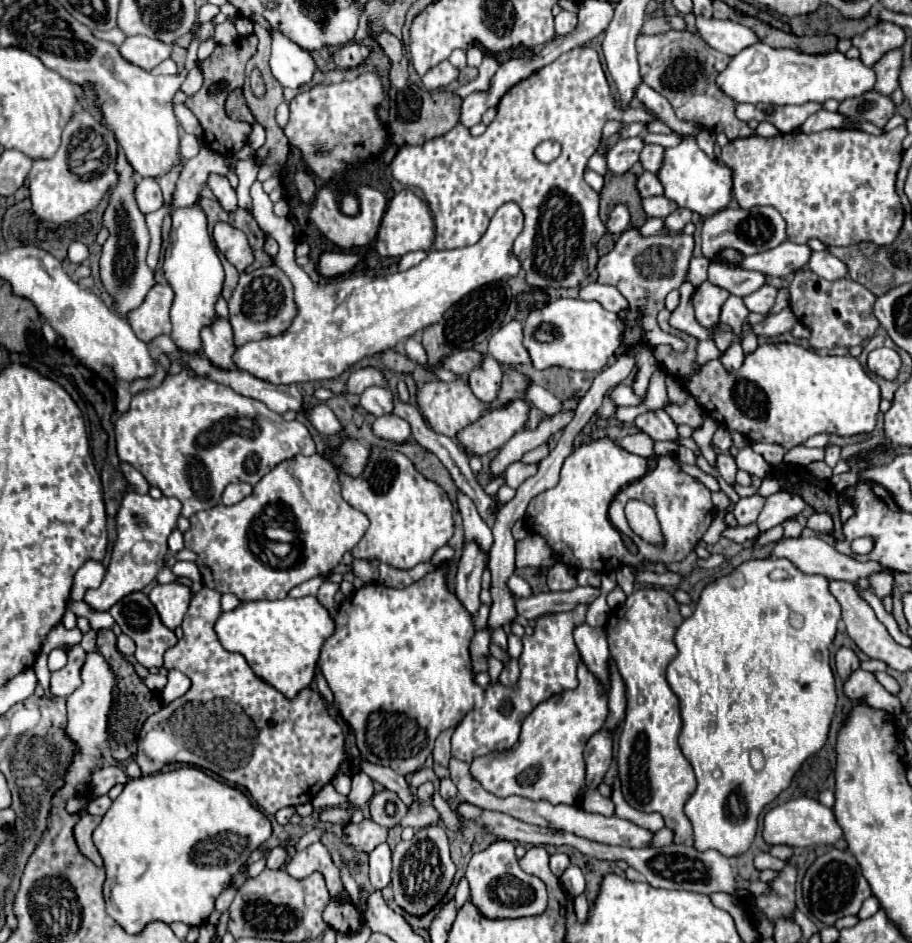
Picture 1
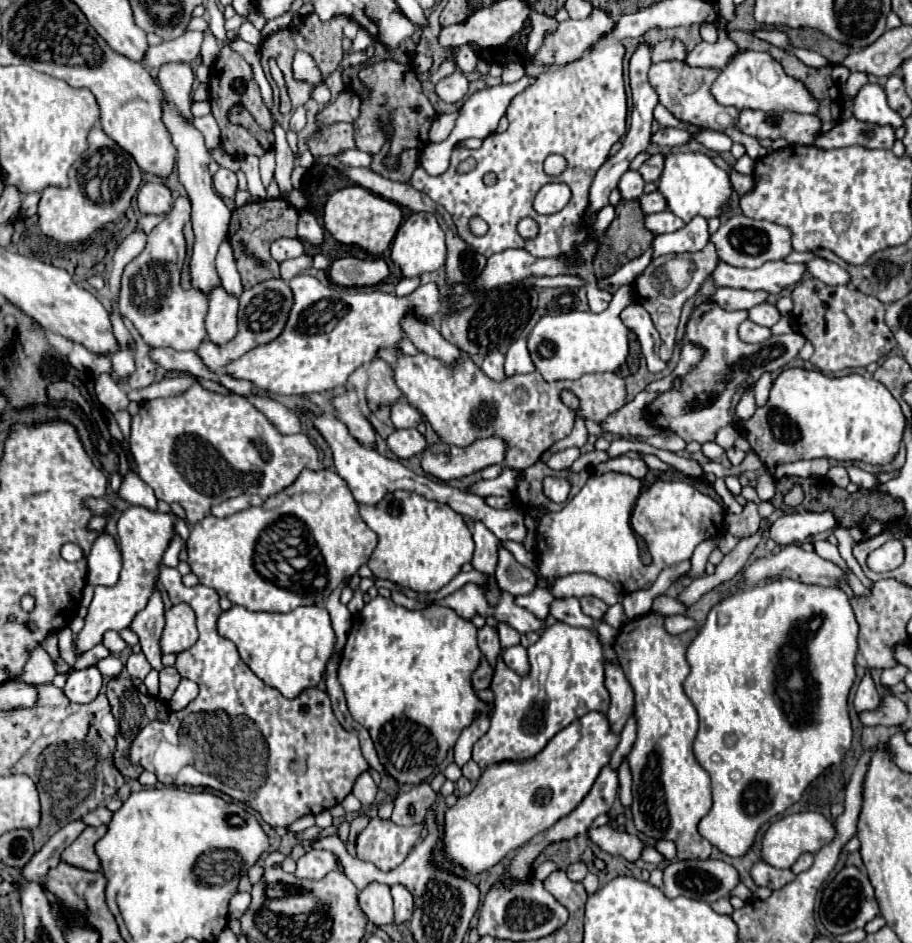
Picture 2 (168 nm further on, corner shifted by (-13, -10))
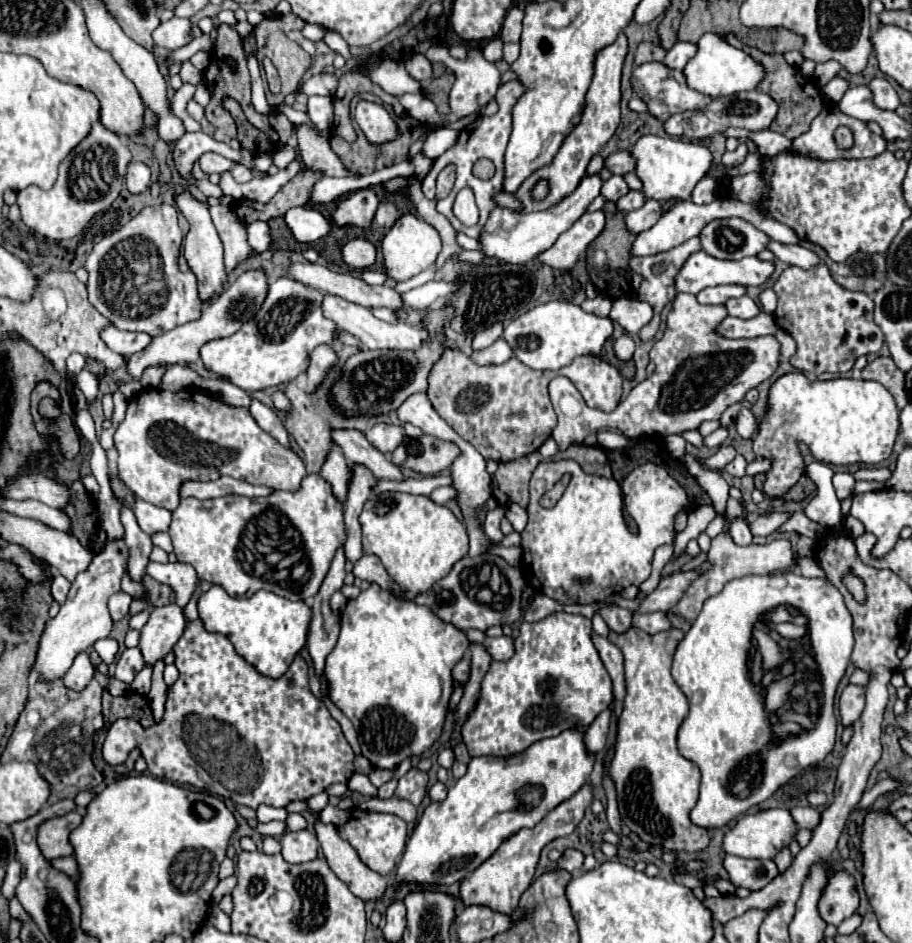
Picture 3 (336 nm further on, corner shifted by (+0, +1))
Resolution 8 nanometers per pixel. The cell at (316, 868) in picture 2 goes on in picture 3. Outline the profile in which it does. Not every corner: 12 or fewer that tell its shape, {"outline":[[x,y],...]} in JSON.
{"outline":[[286,831],[280,839],[288,863],[314,861],[318,839],[310,831]]}

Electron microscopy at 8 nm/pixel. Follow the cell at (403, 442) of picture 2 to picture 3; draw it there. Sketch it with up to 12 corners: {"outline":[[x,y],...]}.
{"outline":[[376,423],[364,435],[382,453],[404,439],[402,427]]}

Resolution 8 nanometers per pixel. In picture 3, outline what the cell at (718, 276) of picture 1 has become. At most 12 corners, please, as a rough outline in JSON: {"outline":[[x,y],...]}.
{"outline":[[718,285],[702,289],[696,297],[702,305],[724,305],[742,297],[742,285]]}

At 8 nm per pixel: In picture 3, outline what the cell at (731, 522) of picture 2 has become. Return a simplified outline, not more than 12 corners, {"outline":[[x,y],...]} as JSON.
{"outline":[[740,517],[730,525],[736,545],[750,545],[752,533]]}

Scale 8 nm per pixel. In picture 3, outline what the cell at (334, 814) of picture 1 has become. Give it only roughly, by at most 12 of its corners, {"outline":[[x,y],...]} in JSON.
{"outline":[[288,813],[288,831],[306,829],[306,819],[300,813]]}

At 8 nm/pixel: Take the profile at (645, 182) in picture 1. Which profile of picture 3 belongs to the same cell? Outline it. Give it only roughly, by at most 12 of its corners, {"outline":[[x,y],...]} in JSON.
{"outline":[[630,191],[616,201],[618,211],[630,211],[642,207],[644,195]]}

